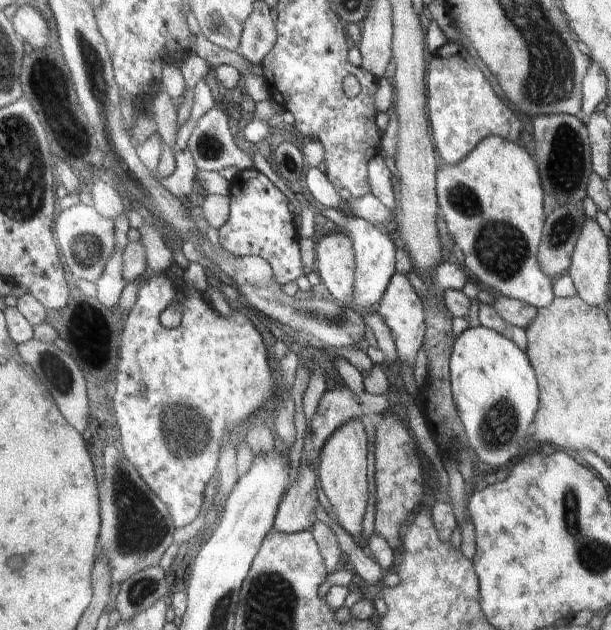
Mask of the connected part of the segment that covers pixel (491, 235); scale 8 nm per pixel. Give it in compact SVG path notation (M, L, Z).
M493 135L487 137L458 165L446 161L443 163L438 181L440 208L446 216L451 238L466 255L468 268L489 288L495 288L503 295L528 302L538 309L550 307L557 296L555 280L545 274L538 259L548 217L537 159L525 150L522 143Z

